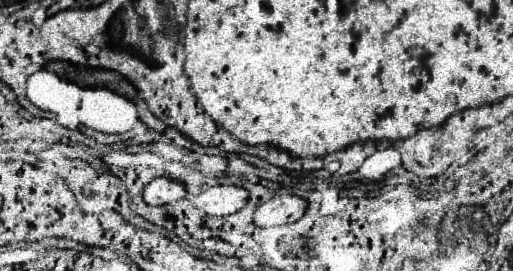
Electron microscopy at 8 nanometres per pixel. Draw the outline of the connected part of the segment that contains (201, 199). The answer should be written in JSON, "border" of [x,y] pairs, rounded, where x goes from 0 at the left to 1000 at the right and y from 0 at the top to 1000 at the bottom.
{"border":[[[413,686],[374,731],[374,753],[405,797],[444,797],[476,760],[476,708],[460,686]]]}

